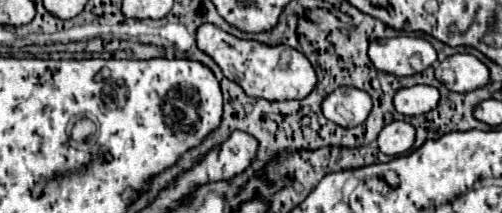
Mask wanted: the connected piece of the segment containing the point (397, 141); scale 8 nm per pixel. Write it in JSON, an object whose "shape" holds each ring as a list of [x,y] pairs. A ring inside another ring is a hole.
{"shape":[[[392,121],[378,133],[378,147],[384,155],[400,155],[414,143],[414,127],[406,121]]]}

